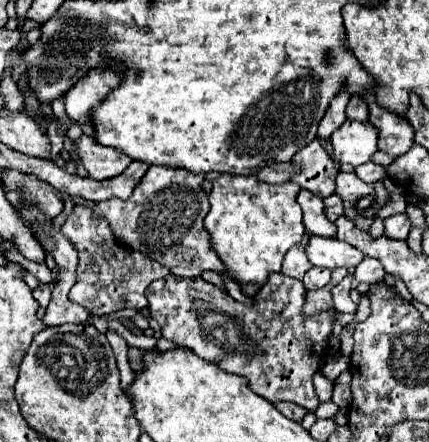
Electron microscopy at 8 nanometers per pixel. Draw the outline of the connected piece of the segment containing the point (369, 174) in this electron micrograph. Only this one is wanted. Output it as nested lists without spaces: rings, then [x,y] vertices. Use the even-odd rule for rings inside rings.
[[[367,162],[367,164],[363,164],[363,166],[357,166],[357,168],[355,168],[355,174],[357,174],[363,182],[377,182],[377,180],[381,180],[381,178],[385,176],[385,170],[383,170],[383,166],[377,166],[377,164],[373,164],[373,162]]]

